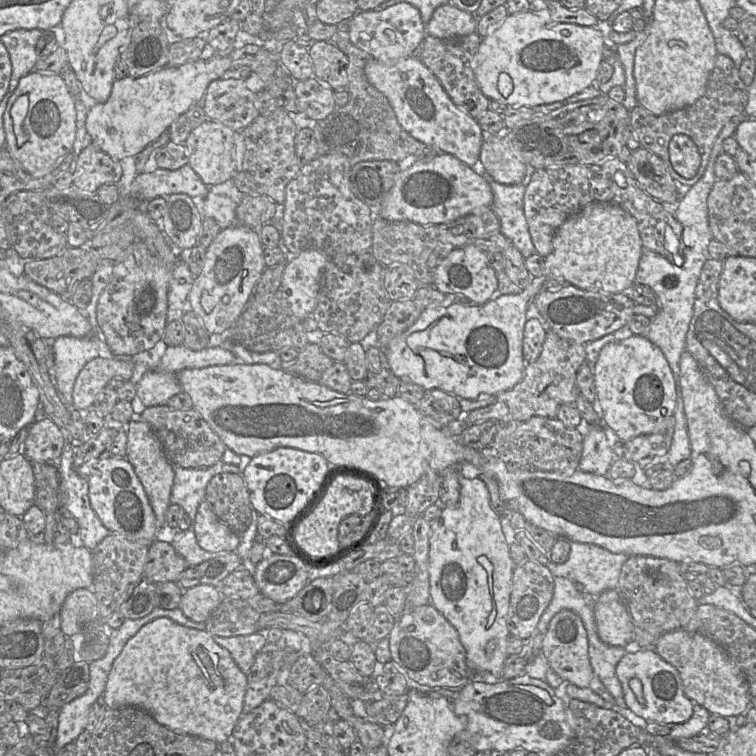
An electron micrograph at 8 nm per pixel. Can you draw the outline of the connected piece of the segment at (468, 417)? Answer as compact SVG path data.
M548 329L539 357L534 362L526 363L522 380L510 390L498 393L494 404L464 413L464 420L469 426L488 420L508 424L526 421L534 416L556 418L561 405L574 405L577 396L581 395L576 385L576 375L583 363L586 363L584 344L563 339Z

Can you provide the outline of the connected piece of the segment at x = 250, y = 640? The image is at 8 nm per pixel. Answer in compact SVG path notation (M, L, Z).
M264 632L246 636L212 636L213 640L231 654L239 669L246 675L252 667L258 652L267 643Z

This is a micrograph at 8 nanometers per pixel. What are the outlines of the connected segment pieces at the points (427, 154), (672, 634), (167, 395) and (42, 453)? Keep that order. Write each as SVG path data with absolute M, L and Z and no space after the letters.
M301 9L291 13L291 23L300 29L307 29L313 41L330 41L334 43L348 58L349 101L337 107L325 119L318 121L313 128L317 144L318 156L324 154L343 154L353 166L358 162L371 160L387 160L397 162L401 170L411 162L429 161L443 154L438 148L425 144L411 136L398 122L394 109L383 93L372 86L365 75L365 64L368 55L353 45L349 38L347 23L325 24L319 20L309 22Z
M676 629L660 635L655 651L679 672L684 694L710 714L722 717L745 714L751 706L748 682L728 653L711 638Z
M183 344L168 347L164 353L158 367L143 375L143 377L135 383L136 397L131 401L135 416L140 416L145 408L166 405L166 402L173 396L182 392L182 388L178 382L177 374L184 369L200 369L208 366L228 365L234 363L236 358L232 352L220 347L206 347L199 351L191 350Z
M50 418L34 421L24 442L23 454L31 462L45 462L58 469L58 459L64 446L61 428Z

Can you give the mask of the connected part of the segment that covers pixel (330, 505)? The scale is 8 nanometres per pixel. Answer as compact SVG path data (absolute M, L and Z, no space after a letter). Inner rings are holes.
M338 476L321 503L313 513L303 520L294 532L296 545L310 557L324 556L337 550L338 528L343 519L350 515L364 516L370 512L372 504L371 485L362 479Z

